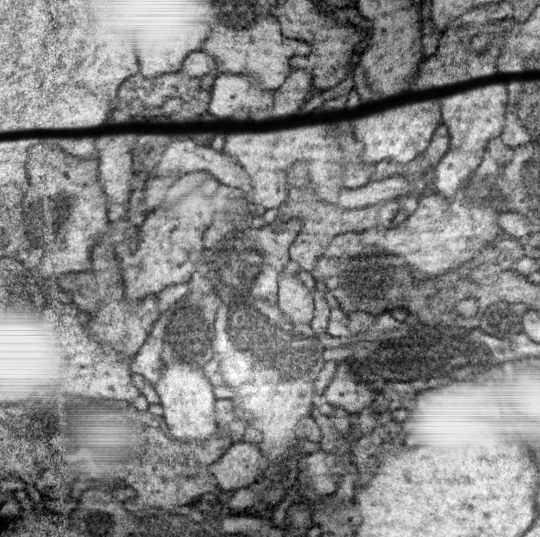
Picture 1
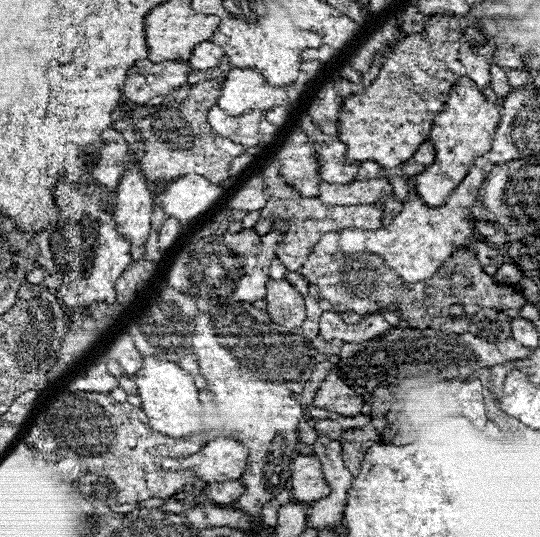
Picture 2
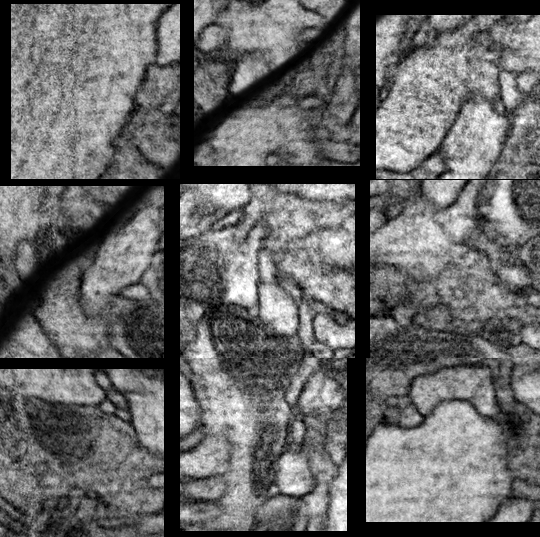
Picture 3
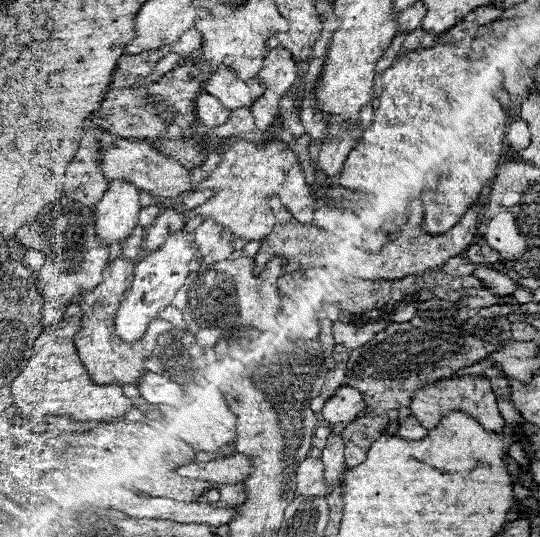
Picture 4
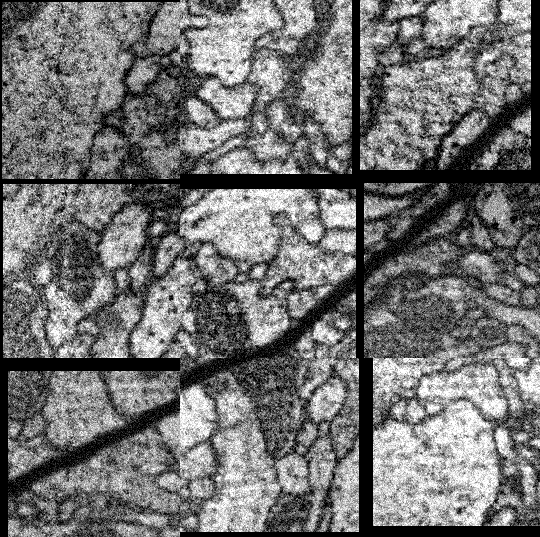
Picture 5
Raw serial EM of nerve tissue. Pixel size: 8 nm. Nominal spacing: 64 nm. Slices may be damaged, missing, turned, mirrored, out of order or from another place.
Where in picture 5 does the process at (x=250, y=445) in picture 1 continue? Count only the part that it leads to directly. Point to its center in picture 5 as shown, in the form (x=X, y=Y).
(x=198, y=463)

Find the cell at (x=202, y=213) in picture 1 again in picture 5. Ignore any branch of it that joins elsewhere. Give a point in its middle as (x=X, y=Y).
(x=167, y=308)

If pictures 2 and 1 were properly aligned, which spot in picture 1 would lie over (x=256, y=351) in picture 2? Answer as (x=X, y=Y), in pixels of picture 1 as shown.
(x=268, y=352)

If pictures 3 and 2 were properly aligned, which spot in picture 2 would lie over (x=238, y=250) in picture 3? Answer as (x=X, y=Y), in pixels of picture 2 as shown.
(x=250, y=254)

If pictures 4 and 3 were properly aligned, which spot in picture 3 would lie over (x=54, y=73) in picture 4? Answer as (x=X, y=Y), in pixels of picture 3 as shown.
(x=92, y=80)

